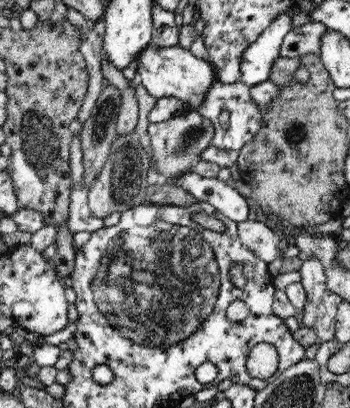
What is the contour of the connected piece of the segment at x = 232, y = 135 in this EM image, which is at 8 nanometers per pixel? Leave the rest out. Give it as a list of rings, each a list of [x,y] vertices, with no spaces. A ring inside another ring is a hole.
[[[216,80],[208,92],[204,94],[204,100],[196,106],[196,113],[210,120],[214,127],[214,134],[210,145],[224,151],[238,150],[261,129],[264,110],[261,110],[252,98],[250,87],[239,80],[228,84]]]

